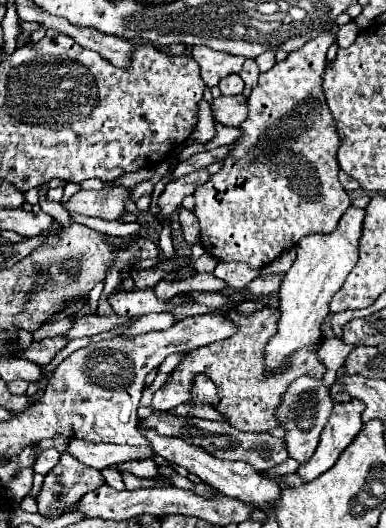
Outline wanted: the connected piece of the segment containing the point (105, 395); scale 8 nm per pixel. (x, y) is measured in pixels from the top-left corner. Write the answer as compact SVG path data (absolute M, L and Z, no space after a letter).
M201 314L201 316L191 316L185 320L179 320L177 324L173 324L167 330L161 332L147 332L147 334L139 334L139 336L115 336L107 342L95 342L89 344L77 352L73 352L69 358L65 358L55 372L49 378L49 384L45 388L45 394L39 400L39 406L35 406L35 410L39 410L39 414L43 414L43 418L47 418L47 422L59 422L59 426L67 426L67 430L71 430L71 426L83 426L83 438L81 440L89 440L89 442L115 442L115 444L135 444L135 446L147 446L147 440L137 432L137 408L139 408L139 400L141 400L141 392L143 392L143 384L145 384L145 376L153 370L159 368L159 364L173 352L191 352L197 350L201 346L219 342L229 338L231 334L235 334L237 326L225 318L223 314Z

